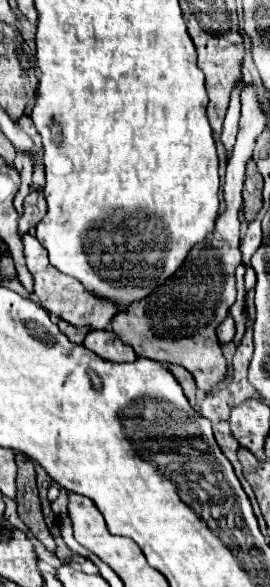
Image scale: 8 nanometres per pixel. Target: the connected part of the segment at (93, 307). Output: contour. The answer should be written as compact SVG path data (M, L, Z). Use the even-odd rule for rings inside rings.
M25 234L23 244L25 244L27 268L33 274L35 294L41 300L41 306L49 314L55 314L73 326L91 326L97 330L105 330L109 326L109 322L113 320L113 316L119 312L119 304L111 304L111 300L99 300L99 296L91 296L91 292L83 290L79 280L65 276L59 270L55 270L47 258L47 250L39 244L39 240L35 236Z

